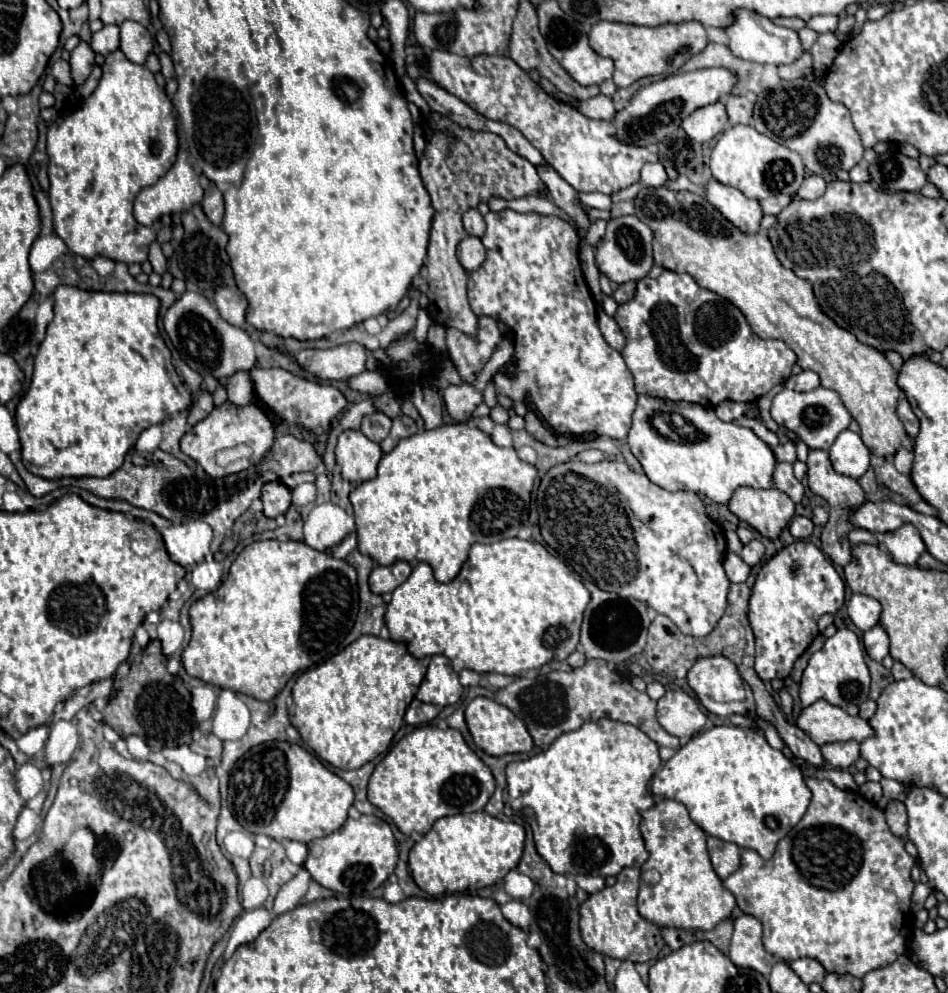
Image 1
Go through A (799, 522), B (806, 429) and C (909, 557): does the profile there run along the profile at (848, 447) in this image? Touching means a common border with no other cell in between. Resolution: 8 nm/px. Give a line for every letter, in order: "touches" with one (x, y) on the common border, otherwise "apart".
A: apart
B: touches (836, 437)
C: apart

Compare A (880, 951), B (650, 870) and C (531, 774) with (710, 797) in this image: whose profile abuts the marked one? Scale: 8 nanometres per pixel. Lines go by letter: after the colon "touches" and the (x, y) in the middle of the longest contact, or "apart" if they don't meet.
A: touches (789, 830)
B: touches (687, 811)
C: touches (650, 782)

